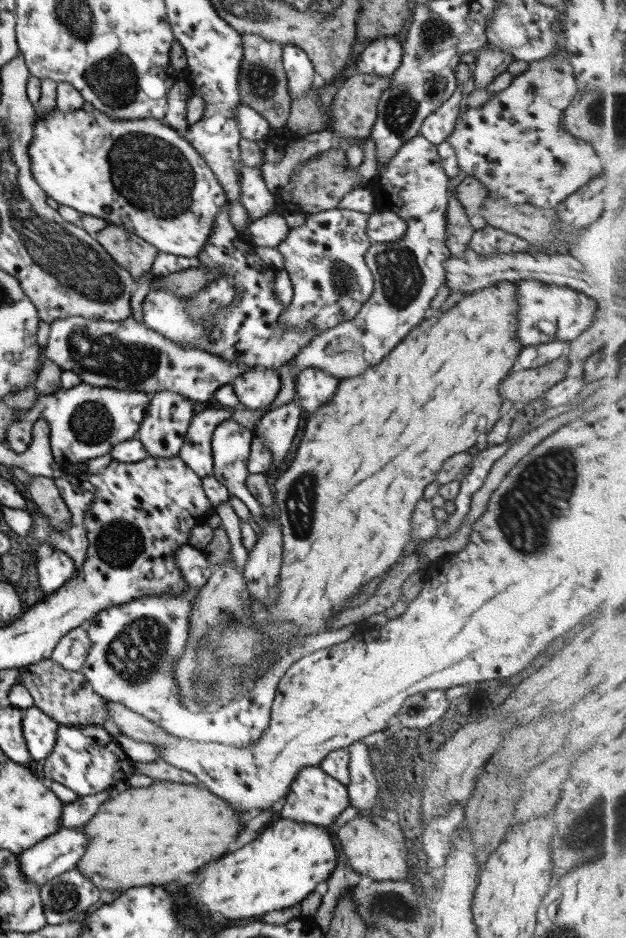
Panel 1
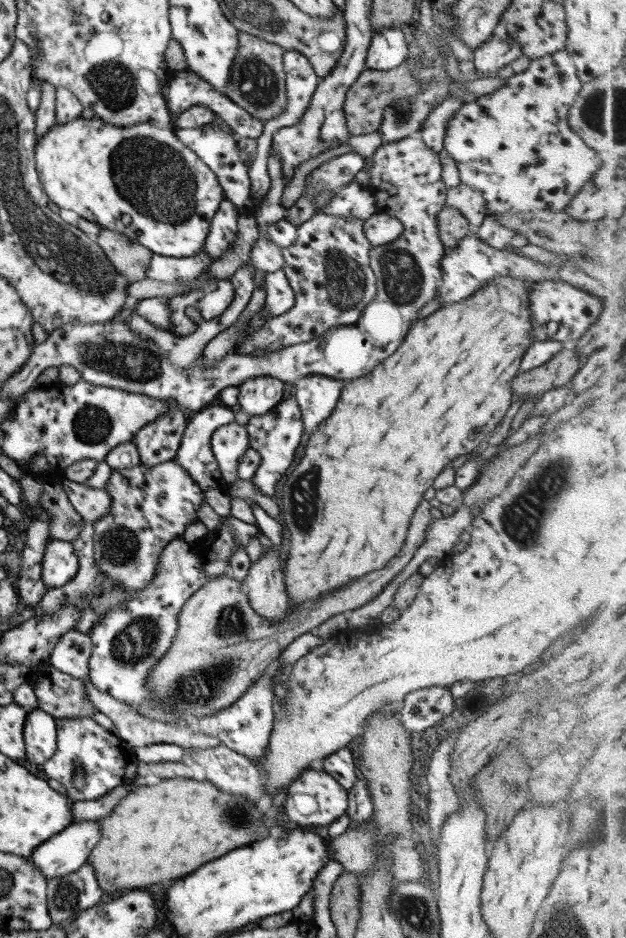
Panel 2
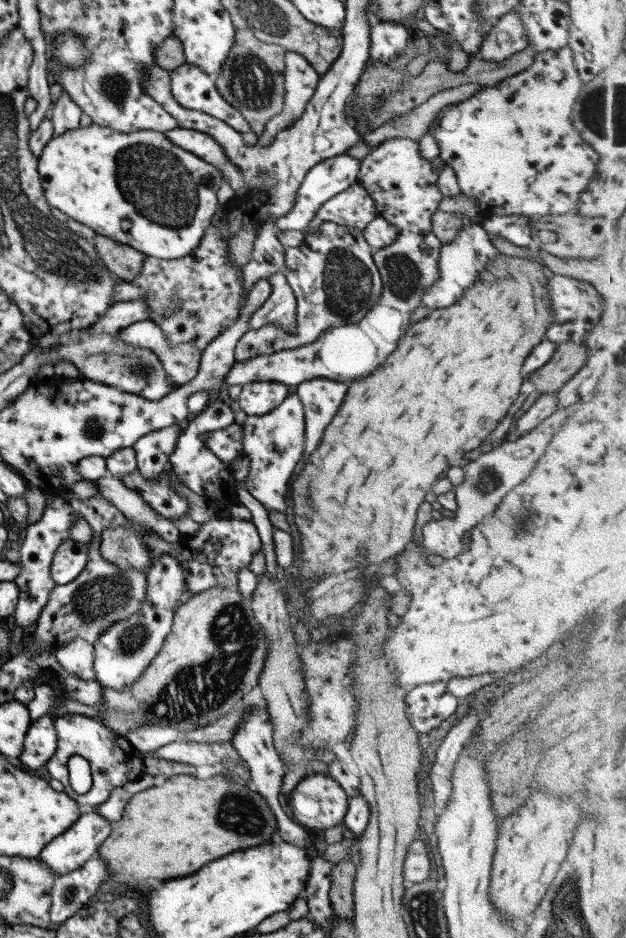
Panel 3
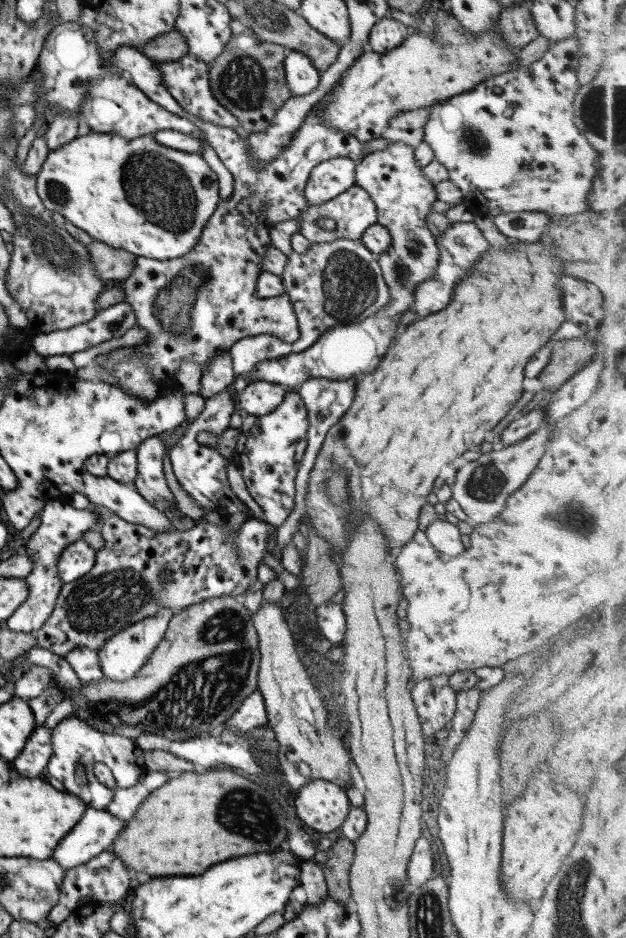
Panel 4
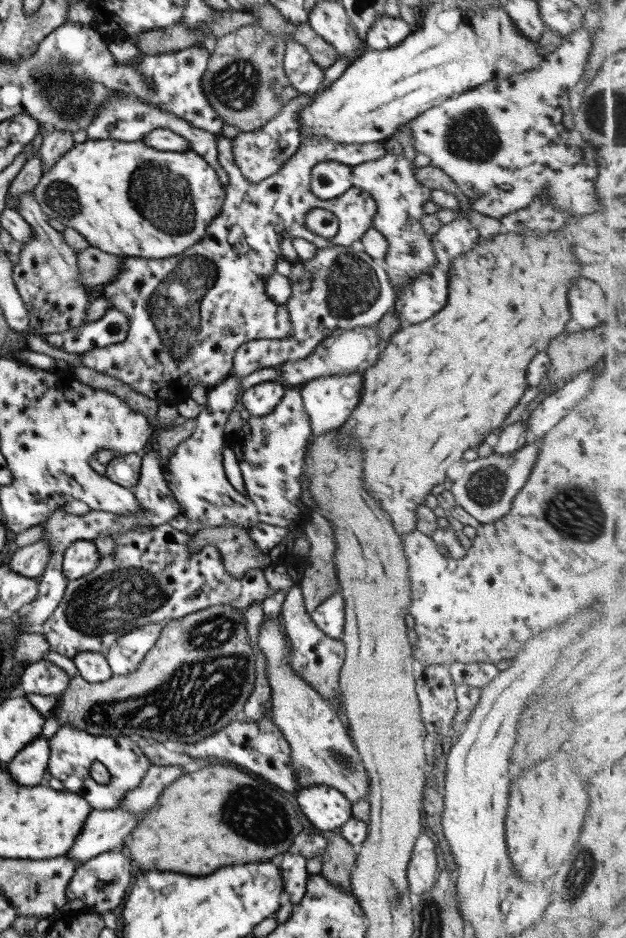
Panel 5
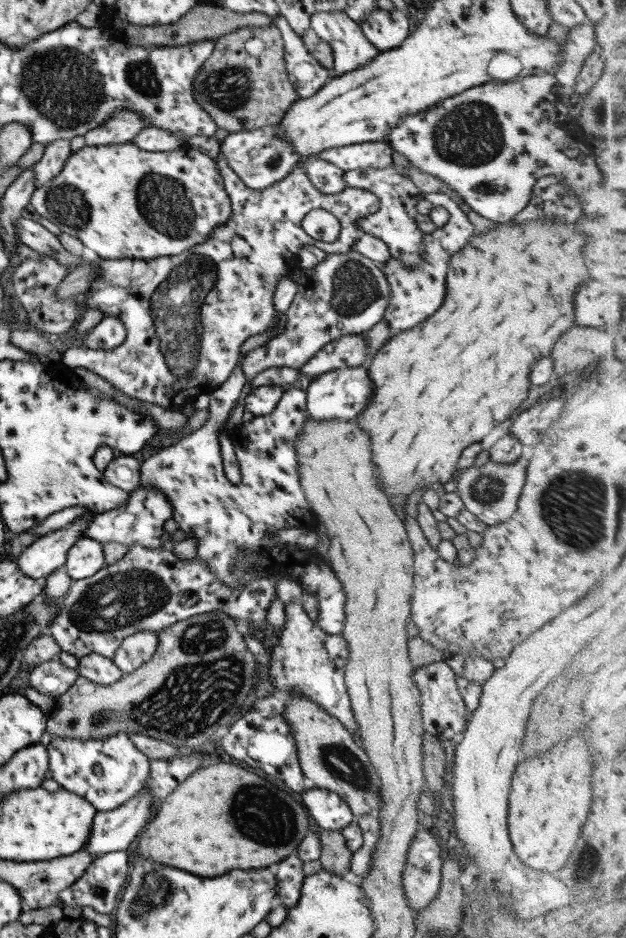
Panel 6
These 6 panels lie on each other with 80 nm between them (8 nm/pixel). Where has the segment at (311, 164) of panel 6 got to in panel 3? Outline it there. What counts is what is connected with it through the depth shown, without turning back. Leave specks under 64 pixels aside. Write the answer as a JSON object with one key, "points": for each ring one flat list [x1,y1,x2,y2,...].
{"points":[[336,155,319,163,315,163,303,177,296,192,296,199,293,208,281,218,274,220,274,234,282,230,305,231,308,222,313,218,314,212,331,196,343,192,348,186,357,182,360,160,351,156]]}

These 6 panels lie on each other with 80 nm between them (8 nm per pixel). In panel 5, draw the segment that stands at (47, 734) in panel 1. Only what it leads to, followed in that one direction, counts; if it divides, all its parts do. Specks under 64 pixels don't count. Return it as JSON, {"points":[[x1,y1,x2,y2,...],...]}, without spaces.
{"points":[[40,734,2,766,8,776,17,784,35,786,42,783,41,776,45,774,48,756,48,740]]}

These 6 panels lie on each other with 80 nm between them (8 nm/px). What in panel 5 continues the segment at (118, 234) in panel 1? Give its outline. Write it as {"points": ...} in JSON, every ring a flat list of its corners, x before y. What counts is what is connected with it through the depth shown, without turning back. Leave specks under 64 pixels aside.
{"points":[[94,246,86,247,76,256,78,278,84,288,97,289,110,281,118,271,125,256,113,256]]}

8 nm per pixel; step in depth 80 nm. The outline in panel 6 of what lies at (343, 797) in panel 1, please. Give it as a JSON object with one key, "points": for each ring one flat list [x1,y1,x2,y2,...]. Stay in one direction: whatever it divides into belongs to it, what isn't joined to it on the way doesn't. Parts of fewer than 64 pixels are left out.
{"points":[[308,785,301,798,314,829,339,831,353,821,349,807,330,790]]}

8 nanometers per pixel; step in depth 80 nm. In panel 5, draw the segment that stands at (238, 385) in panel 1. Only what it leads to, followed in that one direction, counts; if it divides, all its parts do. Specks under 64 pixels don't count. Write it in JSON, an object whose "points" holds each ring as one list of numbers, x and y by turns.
{"points":[[263,382,242,391,239,402,252,416,266,415,279,403,286,390,281,383]]}

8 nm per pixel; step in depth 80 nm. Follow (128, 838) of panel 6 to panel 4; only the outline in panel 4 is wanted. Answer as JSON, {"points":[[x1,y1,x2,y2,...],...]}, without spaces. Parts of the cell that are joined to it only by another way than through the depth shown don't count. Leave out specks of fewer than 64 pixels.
{"points":[[85,809,77,824,60,840,57,847,53,847,53,853,49,860,55,860,61,870,75,868,85,864,90,858,99,855,101,852,109,850,111,842,123,828,123,820,113,816,106,810]]}

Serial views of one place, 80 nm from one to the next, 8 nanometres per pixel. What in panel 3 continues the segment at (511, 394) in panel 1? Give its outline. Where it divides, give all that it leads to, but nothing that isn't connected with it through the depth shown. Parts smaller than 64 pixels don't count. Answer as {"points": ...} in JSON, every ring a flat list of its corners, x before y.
{"points":[[583,342,556,343,549,361,524,380,531,382,539,394,556,393,585,365,588,354,589,350]]}

